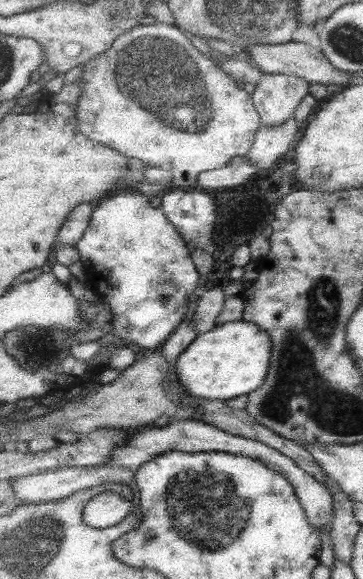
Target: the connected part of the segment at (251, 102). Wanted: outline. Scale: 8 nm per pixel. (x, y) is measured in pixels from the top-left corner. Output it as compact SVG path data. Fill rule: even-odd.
M159 22L158 24L139 25L132 31L129 31L125 35L122 35L114 47L109 51L98 55L98 57L90 60L85 67L85 72L80 81L83 81L82 99L80 99L80 106L77 112L79 113L79 128L82 133L94 140L100 140L102 144L106 146L112 146L116 150L120 150L122 154L132 158L137 158L148 164L148 166L158 167L174 172L176 184L178 186L196 186L201 178L202 172L208 172L208 170L216 170L224 168L230 164L230 161L234 160L238 156L247 157L251 154L252 148L257 140L258 132L264 126L263 117L258 111L257 104L255 103L254 94L246 92L244 88L238 86L237 80L230 76L223 67L218 66L212 57L206 56L203 52L200 52L188 36L182 33L176 25L170 25L169 23Z

